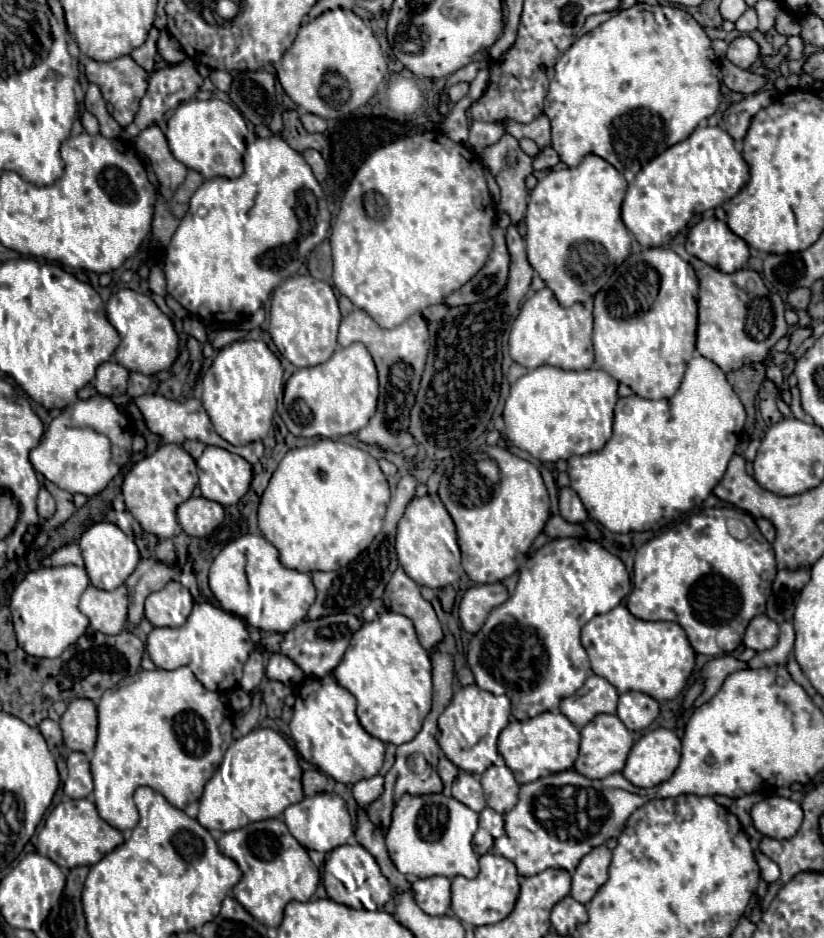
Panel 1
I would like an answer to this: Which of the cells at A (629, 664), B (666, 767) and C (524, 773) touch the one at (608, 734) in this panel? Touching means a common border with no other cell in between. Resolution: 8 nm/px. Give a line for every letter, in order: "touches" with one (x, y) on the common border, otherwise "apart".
A: apart
B: touches (627, 757)
C: touches (578, 748)

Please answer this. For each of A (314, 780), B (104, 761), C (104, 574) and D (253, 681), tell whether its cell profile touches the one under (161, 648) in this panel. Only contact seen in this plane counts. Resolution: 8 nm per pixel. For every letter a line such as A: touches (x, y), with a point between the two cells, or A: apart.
A: apart
B: touches (193, 675)
C: apart
D: touches (243, 666)

